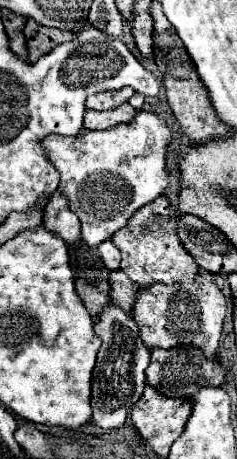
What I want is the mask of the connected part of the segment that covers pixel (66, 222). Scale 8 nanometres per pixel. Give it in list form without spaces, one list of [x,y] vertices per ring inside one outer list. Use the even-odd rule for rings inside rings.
[[[55,192],[51,196],[51,202],[45,208],[43,226],[45,226],[45,230],[59,236],[65,244],[75,244],[81,240],[81,236],[79,236],[81,234],[81,222],[67,208],[67,202],[59,192]]]

